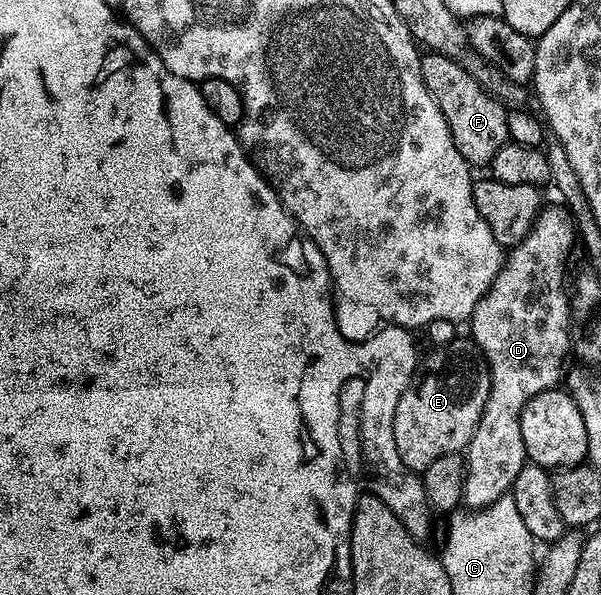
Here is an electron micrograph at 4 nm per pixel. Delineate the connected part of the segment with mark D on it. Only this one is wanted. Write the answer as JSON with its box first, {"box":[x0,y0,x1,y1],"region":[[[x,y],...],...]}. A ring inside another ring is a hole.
{"box":[463,206,575,508],"region":[[[546,206],[522,240],[504,256],[492,285],[472,313],[471,337],[489,362],[493,384],[467,448],[463,499],[470,508],[485,507],[512,488],[519,469],[527,462],[521,432],[523,409],[531,397],[554,390],[566,374],[565,358],[571,355],[571,295],[567,287],[565,291],[565,262],[573,243],[575,247],[575,220],[569,208]]]}

